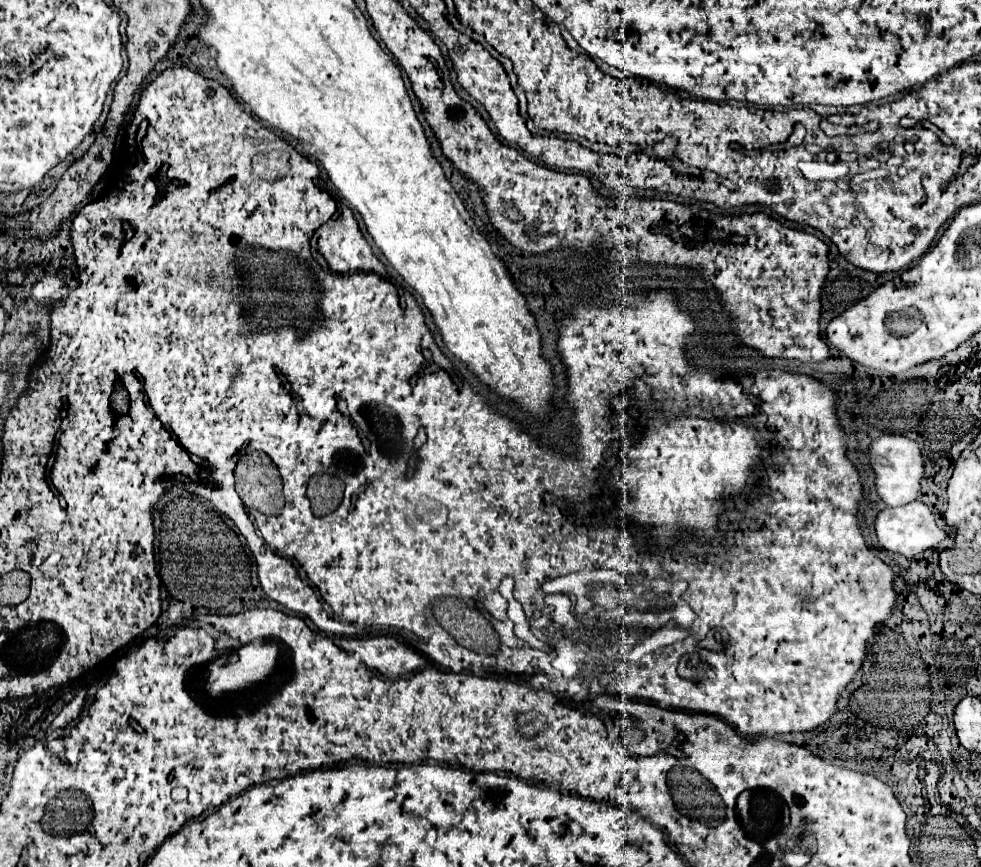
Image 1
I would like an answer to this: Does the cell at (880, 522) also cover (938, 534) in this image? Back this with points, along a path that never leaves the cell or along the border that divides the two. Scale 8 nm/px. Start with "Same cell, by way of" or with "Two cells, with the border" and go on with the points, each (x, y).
Same cell, by way of (909, 526)

